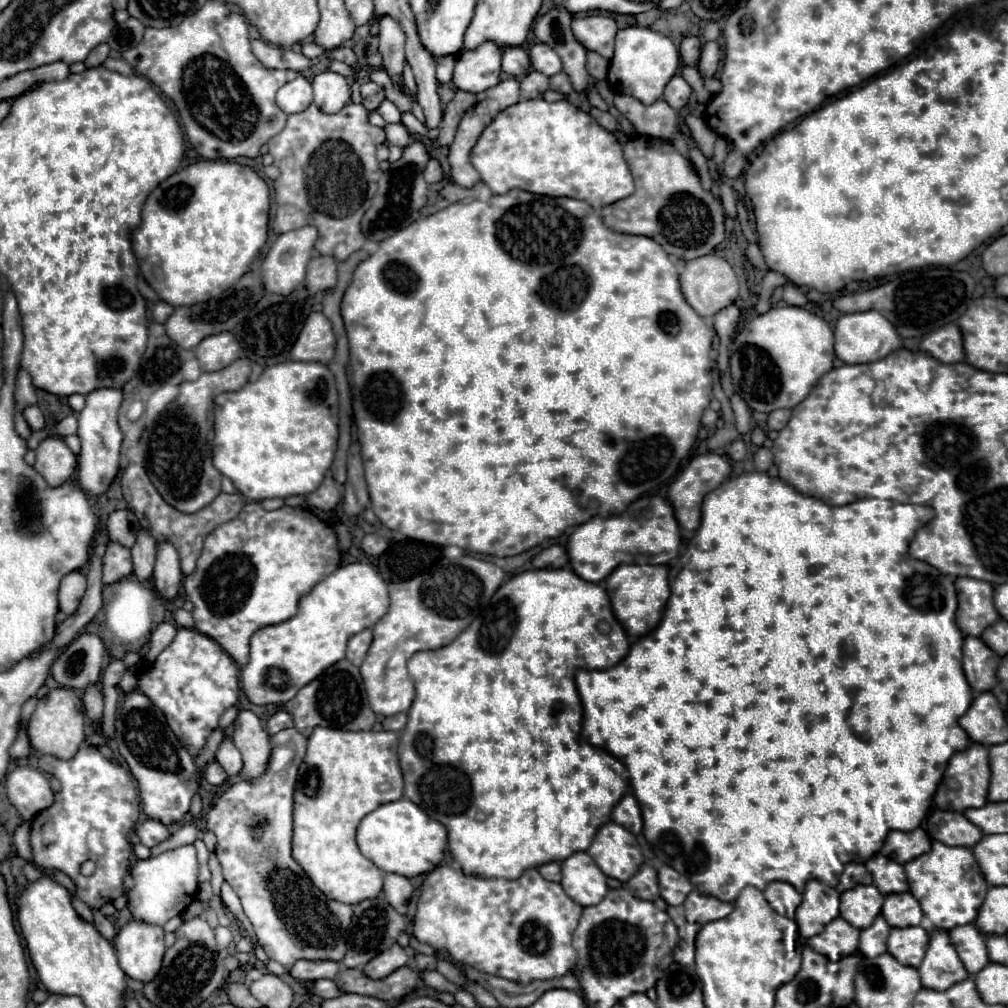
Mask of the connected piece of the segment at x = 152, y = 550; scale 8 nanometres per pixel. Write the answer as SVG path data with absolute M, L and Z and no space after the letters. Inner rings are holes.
M140 528L136 544L132 546L134 574L138 580L148 580L152 576L154 558L156 558L156 540L144 528Z

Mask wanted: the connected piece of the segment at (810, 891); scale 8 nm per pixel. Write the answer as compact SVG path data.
M810 880L802 894L802 904L796 908L796 924L798 932L804 938L812 938L812 934L820 934L832 918L838 916L840 894L836 888L830 888L818 880Z

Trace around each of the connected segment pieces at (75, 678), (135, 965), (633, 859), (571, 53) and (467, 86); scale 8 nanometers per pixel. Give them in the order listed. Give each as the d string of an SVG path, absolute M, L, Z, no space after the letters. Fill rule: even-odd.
M80 634L52 664L52 676L54 680L64 688L80 688L84 690L88 684L98 682L100 670L104 664L104 644L96 634Z
M140 920L126 922L114 938L120 968L138 982L150 982L160 966L166 952L164 930Z
M616 822L604 824L586 852L606 876L620 882L628 882L644 862L636 838Z
M552 8L548 14L540 16L534 34L540 42L552 46L562 58L564 72L568 74L576 92L586 92L592 86L592 78L586 70L586 48L574 38L570 30L572 16L564 8Z
M492 40L482 42L476 50L466 50L458 56L454 68L454 84L458 90L484 92L500 82L502 48Z

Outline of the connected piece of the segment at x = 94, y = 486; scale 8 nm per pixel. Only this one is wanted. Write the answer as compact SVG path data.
M100 388L86 396L86 406L78 414L78 436L82 442L82 450L78 454L80 488L92 496L106 492L106 488L120 470L120 444L122 444L122 430L118 426L120 402L122 390Z

